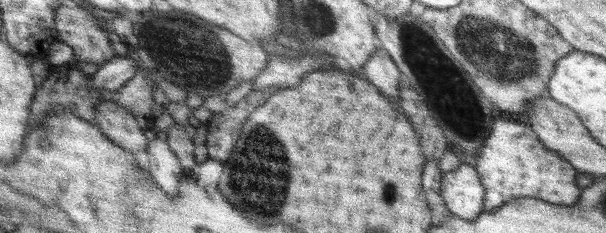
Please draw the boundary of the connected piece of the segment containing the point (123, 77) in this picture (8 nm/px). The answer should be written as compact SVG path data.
M115 56L106 63L100 64L98 71L91 75L91 82L93 88L119 90L135 76L137 71L137 63L131 57Z

